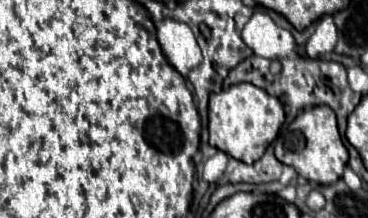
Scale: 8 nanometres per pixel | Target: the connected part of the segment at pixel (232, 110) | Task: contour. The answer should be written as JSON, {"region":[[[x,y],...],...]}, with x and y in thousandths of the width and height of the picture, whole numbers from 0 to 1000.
{"region":[[[682,381],[628,390],[622,408],[568,445],[568,665],[671,757],[720,702],[720,683],[753,628],[769,555],[774,509],[764,463]]]}

